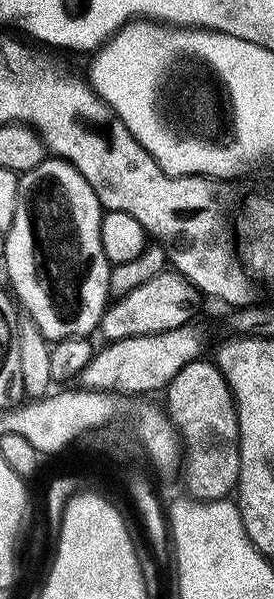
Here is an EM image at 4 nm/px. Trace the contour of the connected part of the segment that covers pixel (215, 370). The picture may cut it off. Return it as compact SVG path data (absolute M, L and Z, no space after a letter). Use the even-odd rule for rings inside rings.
M198 359L187 363L175 379L164 390L164 408L181 437L183 450L183 474L185 485L189 488L188 496L199 501L223 501L236 490L239 479L239 447L237 446L237 404L229 390L227 379L212 360Z

